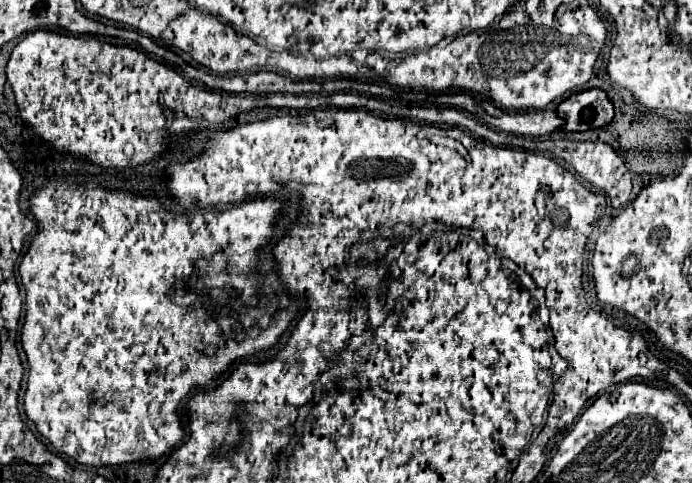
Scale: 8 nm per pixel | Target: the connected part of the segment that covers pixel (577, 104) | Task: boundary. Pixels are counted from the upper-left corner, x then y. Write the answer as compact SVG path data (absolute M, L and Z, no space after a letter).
M598 88L584 90L576 96L566 98L558 104L556 112L564 120L564 132L584 132L592 128L602 128L614 116L612 102L608 100L606 92Z

